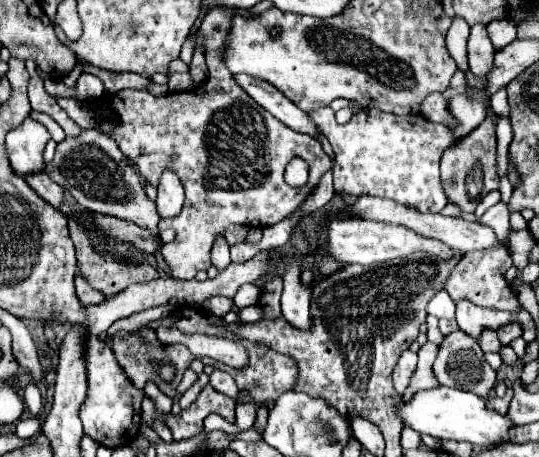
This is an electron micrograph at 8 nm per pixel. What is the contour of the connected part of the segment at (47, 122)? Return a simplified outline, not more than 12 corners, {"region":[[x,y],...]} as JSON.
{"region":[[32,112],[34,120],[44,122],[54,142],[66,138],[64,130],[48,114]]}

